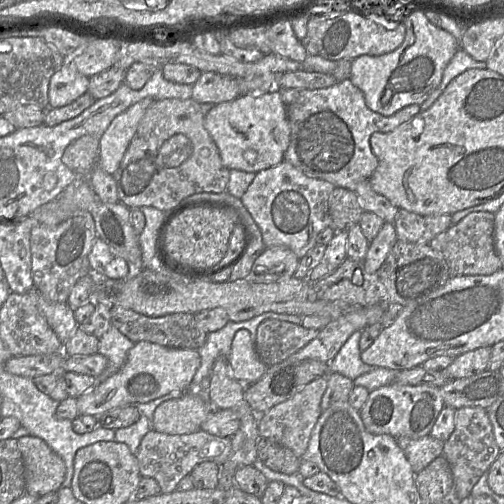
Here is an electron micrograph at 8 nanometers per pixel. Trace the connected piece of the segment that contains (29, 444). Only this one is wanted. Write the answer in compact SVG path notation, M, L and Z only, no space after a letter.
M26 435L17 439L24 468L26 494L43 497L57 492L65 479L65 463L41 438Z

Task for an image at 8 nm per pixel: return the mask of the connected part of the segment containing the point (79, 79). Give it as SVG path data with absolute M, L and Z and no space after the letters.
M65 58L65 63L63 64L60 70L58 70L52 75L49 82L49 89L48 89L49 108L59 108L72 103L74 100L76 100L77 98L79 98L81 95L83 95L88 91L88 86L89 86L89 77L77 72L74 67L68 66L66 64L66 58Z

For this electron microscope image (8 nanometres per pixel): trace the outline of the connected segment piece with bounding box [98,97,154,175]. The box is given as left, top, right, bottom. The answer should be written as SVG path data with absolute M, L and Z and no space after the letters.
M146 97L117 115L99 139L98 165L110 175L119 168L120 162L137 130L146 110L154 102Z

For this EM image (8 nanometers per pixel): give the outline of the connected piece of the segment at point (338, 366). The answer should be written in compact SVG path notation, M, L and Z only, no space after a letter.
M362 331L354 332L329 363L329 371L342 374L351 380L355 380L362 374L368 373L375 368L361 360L359 340Z

